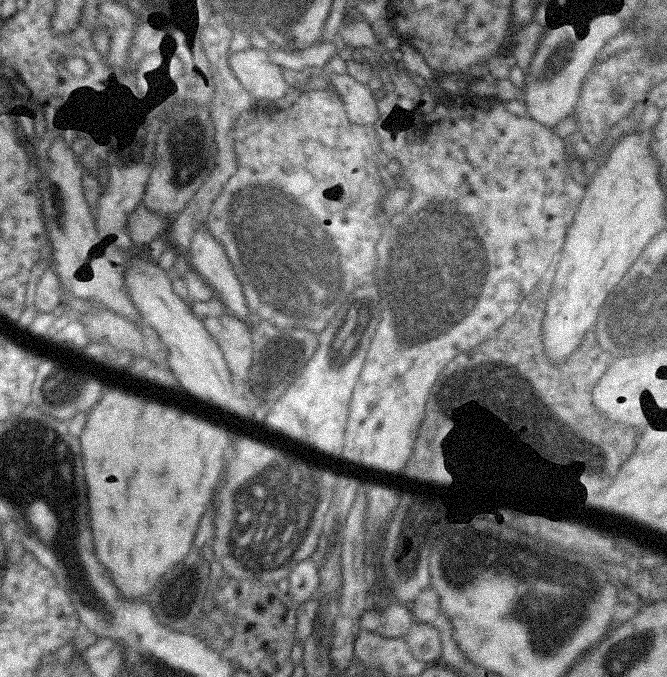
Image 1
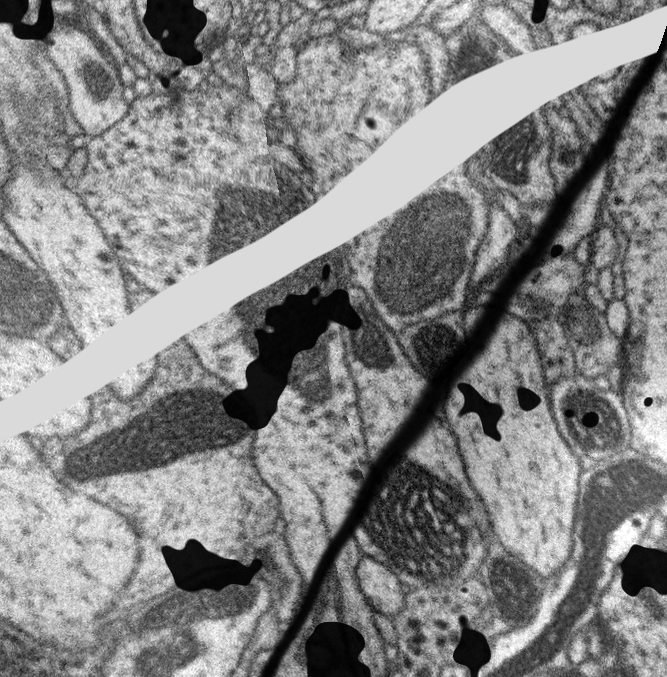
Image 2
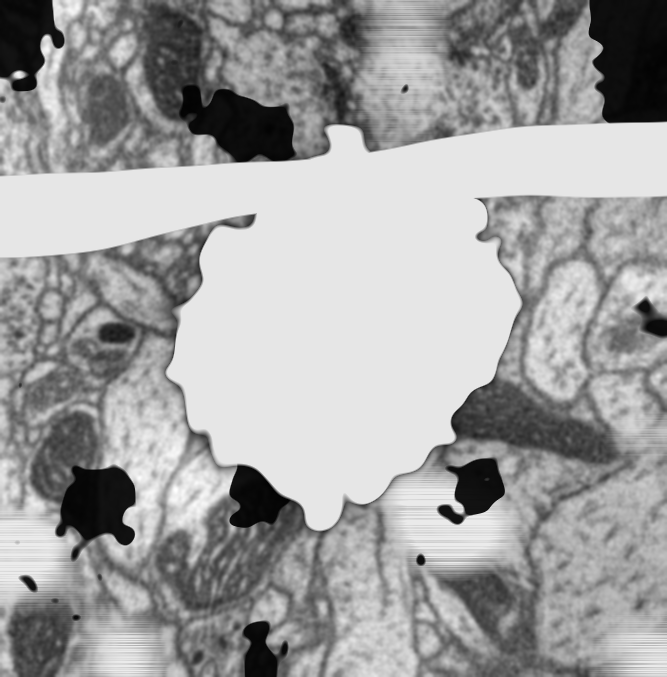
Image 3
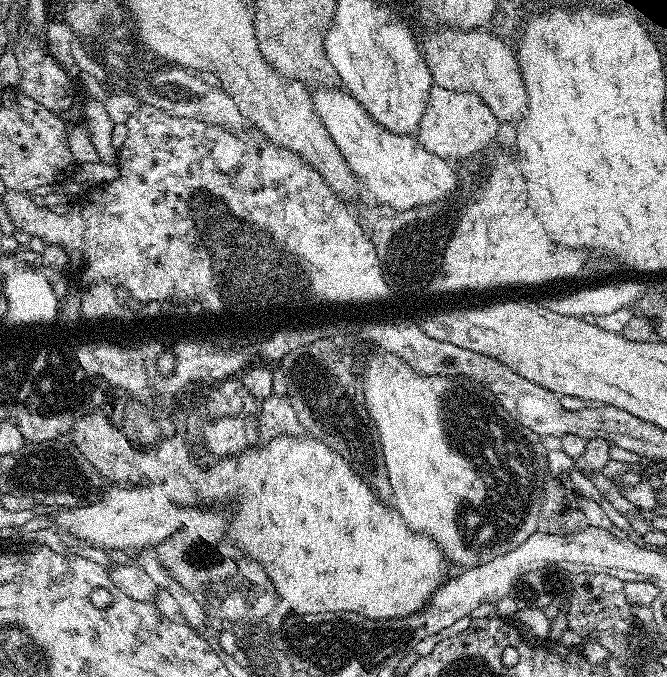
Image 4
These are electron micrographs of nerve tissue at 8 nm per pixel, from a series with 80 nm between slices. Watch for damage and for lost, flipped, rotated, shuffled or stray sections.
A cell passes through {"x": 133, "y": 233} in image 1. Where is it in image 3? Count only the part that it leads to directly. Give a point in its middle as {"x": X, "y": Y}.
{"x": 164, "y": 158}

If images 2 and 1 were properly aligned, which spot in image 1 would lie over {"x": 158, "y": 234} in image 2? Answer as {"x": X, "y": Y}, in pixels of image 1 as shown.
{"x": 520, "y": 242}

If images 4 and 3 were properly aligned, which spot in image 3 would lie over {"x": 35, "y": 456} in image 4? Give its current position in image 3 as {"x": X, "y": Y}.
{"x": 109, "y": 85}

